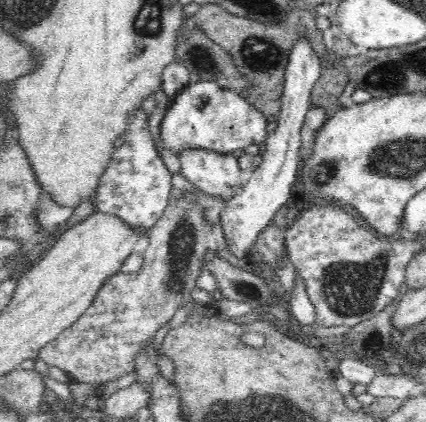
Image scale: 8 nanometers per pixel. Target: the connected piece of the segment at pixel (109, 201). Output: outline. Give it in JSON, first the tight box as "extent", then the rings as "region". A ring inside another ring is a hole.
{"extent":[93,107,175,236],"region":[[[143,107],[130,116],[127,131],[122,136],[124,143],[114,150],[93,199],[95,211],[115,214],[135,230],[145,232],[145,236],[149,235],[150,229],[161,219],[175,191],[171,184],[172,174],[155,149],[148,128],[149,121],[149,116],[145,116]]]}

